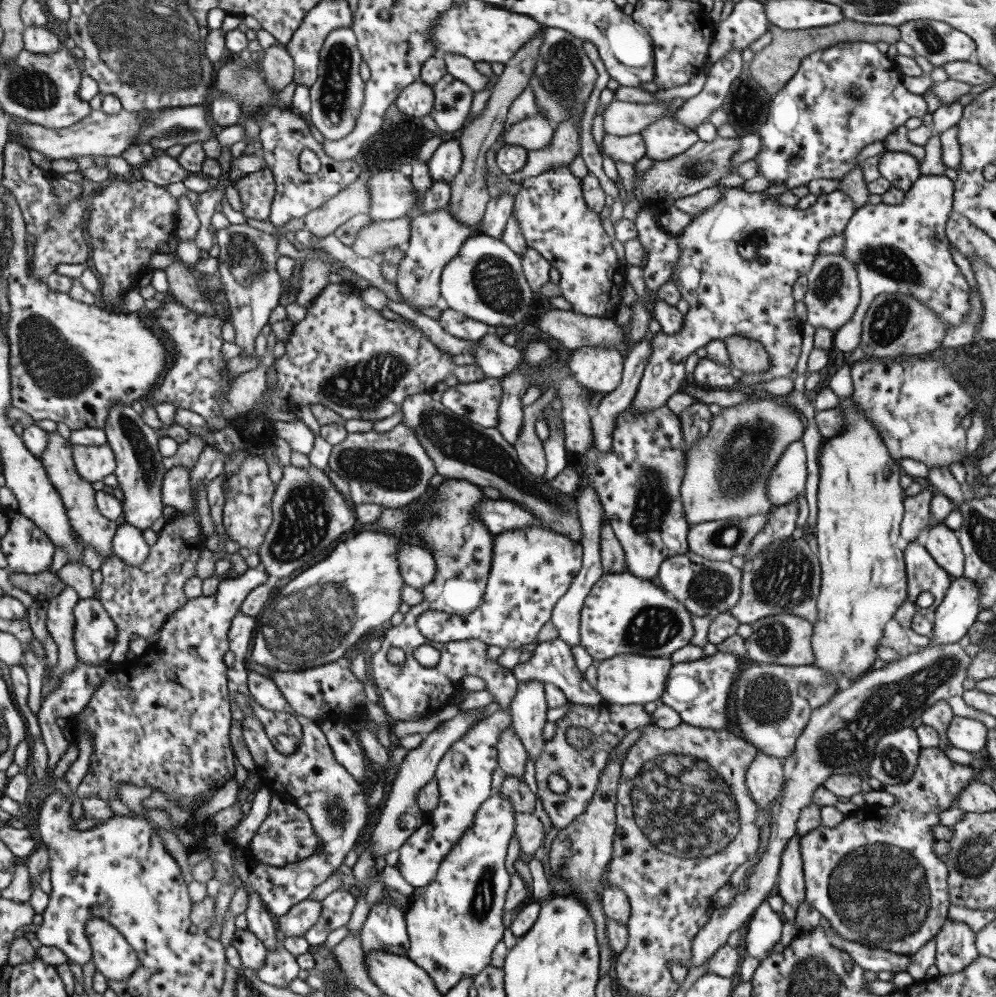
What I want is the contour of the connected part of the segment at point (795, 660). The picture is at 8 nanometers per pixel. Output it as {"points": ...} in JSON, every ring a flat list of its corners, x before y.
{"points":[[779,614,761,618,750,626,751,635,745,639,749,660,767,664,779,663,783,666,812,664,810,635,813,632,813,626,807,620,791,614]]}

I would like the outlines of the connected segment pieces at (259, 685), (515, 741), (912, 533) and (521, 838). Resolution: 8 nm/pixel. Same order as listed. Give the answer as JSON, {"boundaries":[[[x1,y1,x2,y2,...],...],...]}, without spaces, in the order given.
{"boundaries":[[[249,671,246,673,246,682,249,696,251,696,251,698,253,698,253,702,259,704,261,708,272,711,283,711,296,715,295,712,292,712,291,707,283,699,283,696,279,693,279,690,275,687,275,684,270,678,266,678,265,676,253,671]],[[509,725,502,733,497,735,496,761,506,775,513,775,522,779,523,764,526,752,514,728]],[[922,489,911,497,904,497,904,508,900,522,899,536,907,543,915,541,919,530,931,526,933,520,930,516,930,500,932,494,929,490]],[[513,813,513,837,521,854,533,855,545,836,541,822,533,813]]]}

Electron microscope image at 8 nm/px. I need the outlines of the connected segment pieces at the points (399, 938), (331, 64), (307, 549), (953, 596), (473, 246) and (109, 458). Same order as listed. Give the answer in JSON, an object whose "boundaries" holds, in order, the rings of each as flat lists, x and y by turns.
{"boundaries":[[[385,901,374,904,367,913,358,937,364,952,385,951,405,955,408,949,404,913]],[[350,25,334,28,327,34,319,49,317,79,309,87,310,110,306,115,307,121,325,140,341,140,355,126,355,118,363,104,364,83,358,72,360,62,360,52]],[[311,464,307,466,307,470,288,470,287,468,282,470,282,476,274,487,271,508,272,523,256,553,259,555,260,568,268,577,275,579,287,578,293,570,299,569,309,560,313,562,313,558,321,554,325,556,331,551,339,536,347,532,356,520,352,504,335,489,325,474,325,470]],[[957,577,952,580,941,603,934,610,931,618,933,635,930,644,951,644,967,634,974,625,979,608,979,586,969,582,967,578]],[[470,234,457,254,443,265,438,287,447,308,490,327,511,327,530,319,533,289,523,276,520,258,498,238]],[[106,442,99,446,73,444,72,459,76,473,89,484,111,474,116,465,113,451]]]}

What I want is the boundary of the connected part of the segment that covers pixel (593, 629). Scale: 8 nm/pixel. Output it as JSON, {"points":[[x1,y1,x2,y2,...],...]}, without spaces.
{"points":[[603,574,585,596,579,618,579,642,595,660,616,654,665,657,690,644,690,613,665,591,633,574]]}

